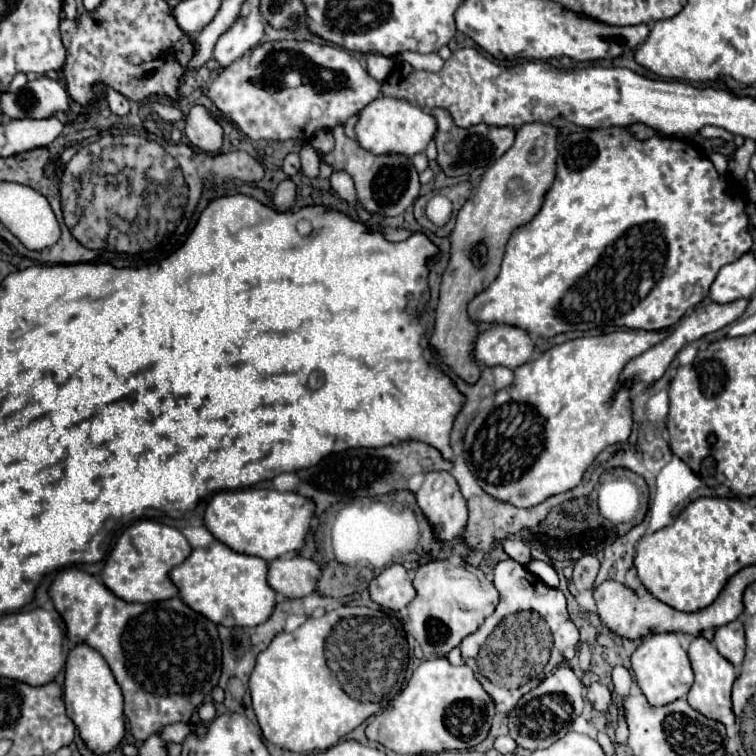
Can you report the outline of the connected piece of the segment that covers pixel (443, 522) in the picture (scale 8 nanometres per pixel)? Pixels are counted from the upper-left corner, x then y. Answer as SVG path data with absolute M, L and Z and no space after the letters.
M430 471L416 501L442 541L458 537L468 521L468 505L458 481L448 471Z

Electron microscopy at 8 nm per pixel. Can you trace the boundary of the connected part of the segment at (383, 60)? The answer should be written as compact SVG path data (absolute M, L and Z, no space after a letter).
M374 53L366 55L366 63L368 63L368 73L370 73L376 81L380 81L380 83L390 75L390 71L392 71L392 67L394 67L394 59L392 59L392 57L374 55Z

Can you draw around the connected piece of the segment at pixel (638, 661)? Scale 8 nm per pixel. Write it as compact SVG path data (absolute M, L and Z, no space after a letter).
M656 633L656 635L644 637L642 645L632 653L632 669L648 703L656 707L684 697L694 683L694 673L692 673L688 655L682 649L676 633Z

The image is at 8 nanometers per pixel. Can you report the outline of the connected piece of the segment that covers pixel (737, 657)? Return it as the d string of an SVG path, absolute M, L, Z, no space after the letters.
M736 619L718 627L714 633L714 645L720 651L720 655L724 655L738 669L744 659L744 649L746 649L742 621Z

